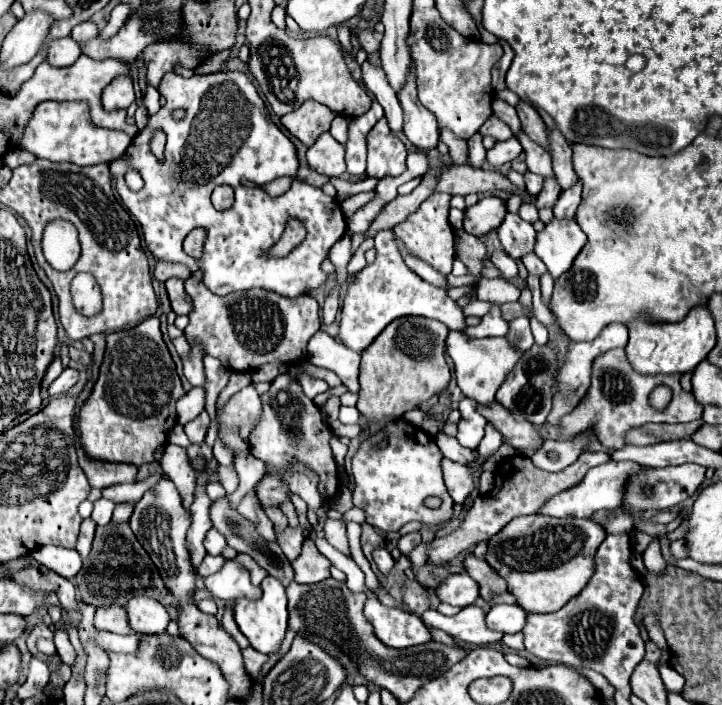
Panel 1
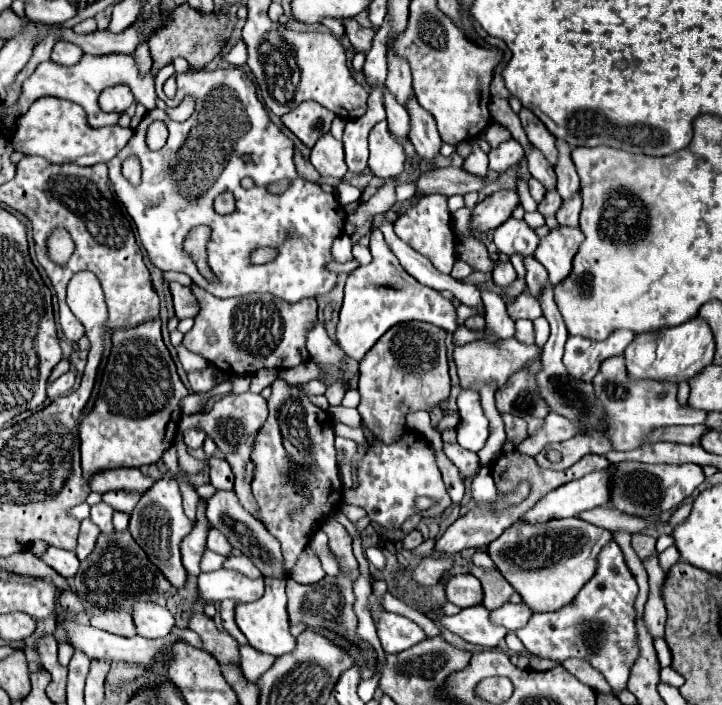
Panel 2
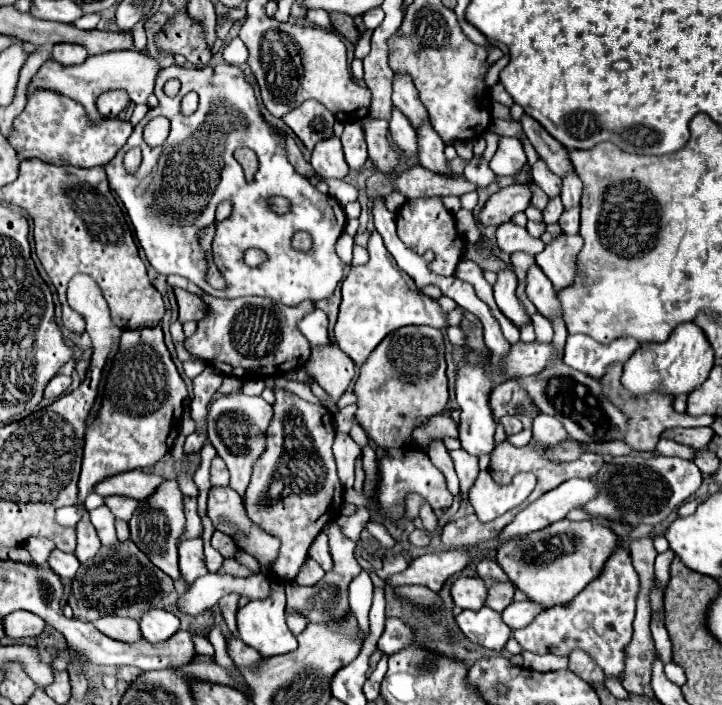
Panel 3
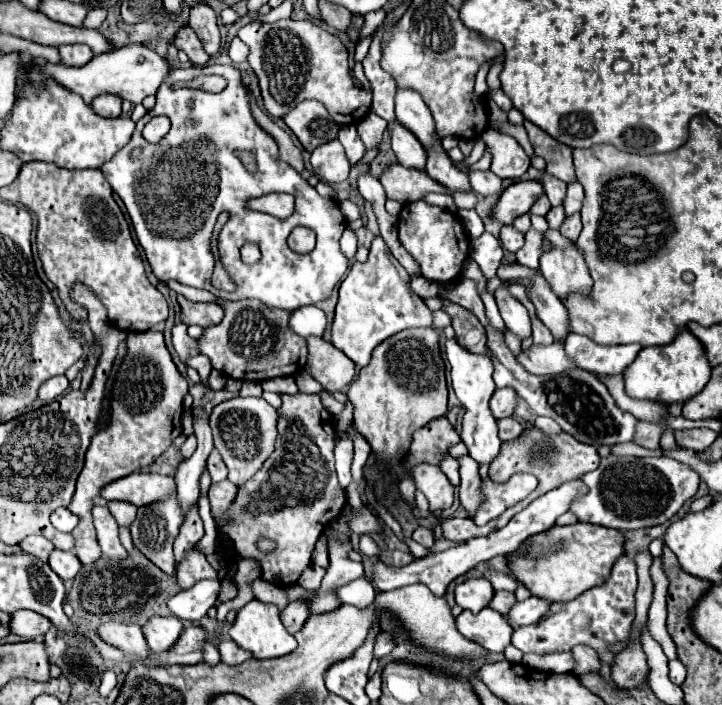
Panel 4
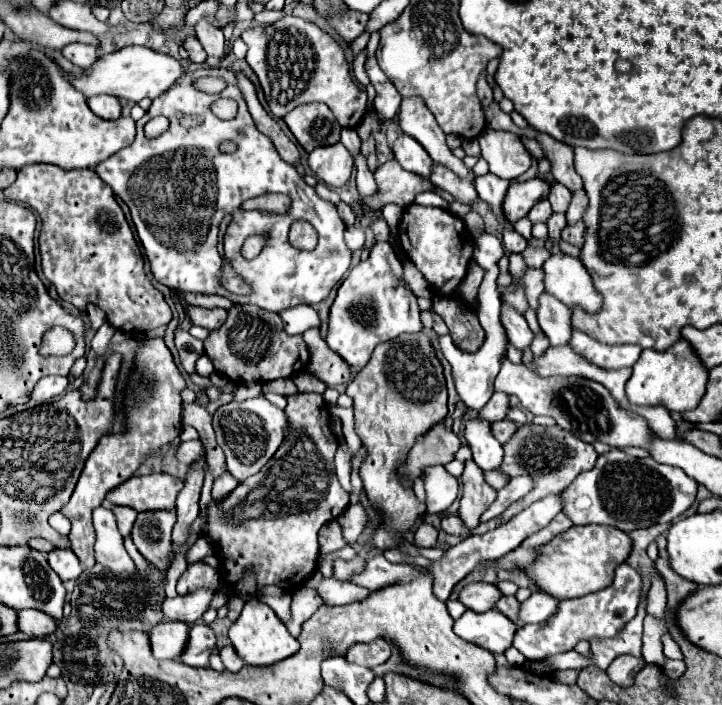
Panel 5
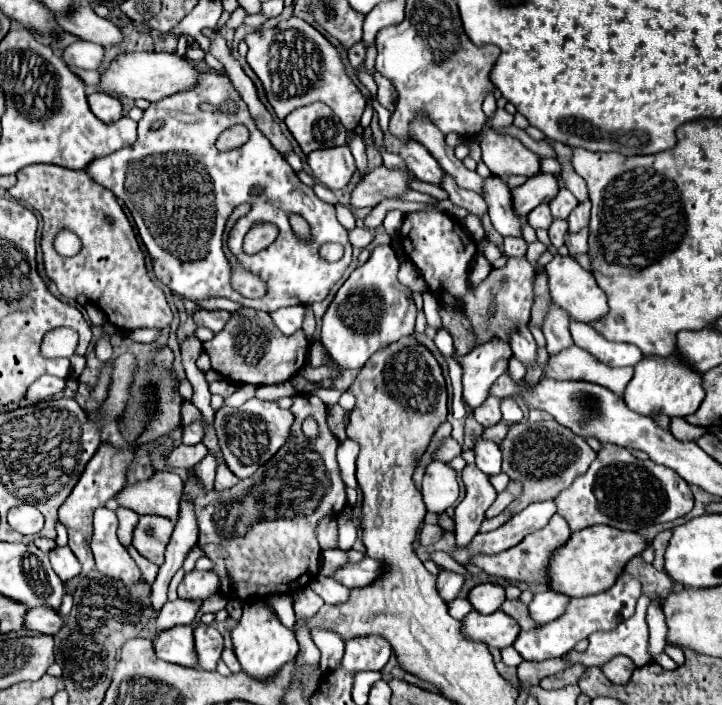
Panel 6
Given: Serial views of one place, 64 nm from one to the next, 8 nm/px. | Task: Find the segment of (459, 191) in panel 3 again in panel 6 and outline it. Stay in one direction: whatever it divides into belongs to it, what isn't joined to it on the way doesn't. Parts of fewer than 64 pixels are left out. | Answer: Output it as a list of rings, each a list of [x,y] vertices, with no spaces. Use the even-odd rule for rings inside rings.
[[[380,166],[380,168],[366,172],[358,180],[358,184],[350,196],[350,206],[352,208],[364,208],[364,206],[374,208],[384,198],[400,196],[406,188],[408,188],[406,174]]]

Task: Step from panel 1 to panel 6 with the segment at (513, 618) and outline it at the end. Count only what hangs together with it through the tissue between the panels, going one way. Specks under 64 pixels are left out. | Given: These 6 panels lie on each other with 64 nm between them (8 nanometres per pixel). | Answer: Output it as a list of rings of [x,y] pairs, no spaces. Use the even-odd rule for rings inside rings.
[[[554,590],[538,592],[538,594],[534,594],[534,600],[530,602],[530,616],[540,624],[558,620],[566,612],[568,600],[570,600],[570,596],[564,596]]]

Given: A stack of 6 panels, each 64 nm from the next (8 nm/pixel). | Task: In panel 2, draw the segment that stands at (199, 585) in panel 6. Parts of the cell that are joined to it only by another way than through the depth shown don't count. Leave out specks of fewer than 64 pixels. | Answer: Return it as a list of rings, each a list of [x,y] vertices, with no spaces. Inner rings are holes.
[[[200,500],[198,504],[198,514],[196,514],[198,522],[192,528],[192,532],[182,540],[180,544],[180,552],[182,552],[182,564],[188,572],[188,576],[198,576],[200,570],[200,560],[206,548],[206,530],[208,530],[208,520],[204,516],[204,502]]]

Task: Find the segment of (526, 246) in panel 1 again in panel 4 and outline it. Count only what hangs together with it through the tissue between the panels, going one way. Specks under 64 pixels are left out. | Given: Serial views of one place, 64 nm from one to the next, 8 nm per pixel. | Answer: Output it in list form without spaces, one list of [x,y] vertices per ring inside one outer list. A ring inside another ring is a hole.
[[[504,226],[500,232],[500,244],[508,252],[518,252],[524,246],[524,234],[518,232],[514,226]]]

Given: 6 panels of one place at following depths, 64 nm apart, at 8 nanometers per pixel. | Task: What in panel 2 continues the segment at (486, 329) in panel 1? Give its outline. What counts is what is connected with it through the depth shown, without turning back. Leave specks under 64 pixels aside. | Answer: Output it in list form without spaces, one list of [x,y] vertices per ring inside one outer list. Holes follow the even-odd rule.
[[[478,282],[476,286],[478,286],[480,296],[482,296],[482,302],[484,302],[484,306],[486,306],[486,316],[488,316],[488,318],[486,318],[486,320],[488,320],[486,324],[490,324],[490,328],[492,328],[500,338],[512,338],[512,336],[516,334],[516,326],[514,326],[514,320],[508,316],[502,298],[500,298],[496,292],[484,288],[482,282]],[[456,328],[456,332],[452,332],[452,340],[456,342],[456,346],[460,346],[460,344],[468,344],[468,342],[472,342],[472,340],[478,340],[480,336],[474,332],[472,334],[472,330],[468,330],[468,328]]]

